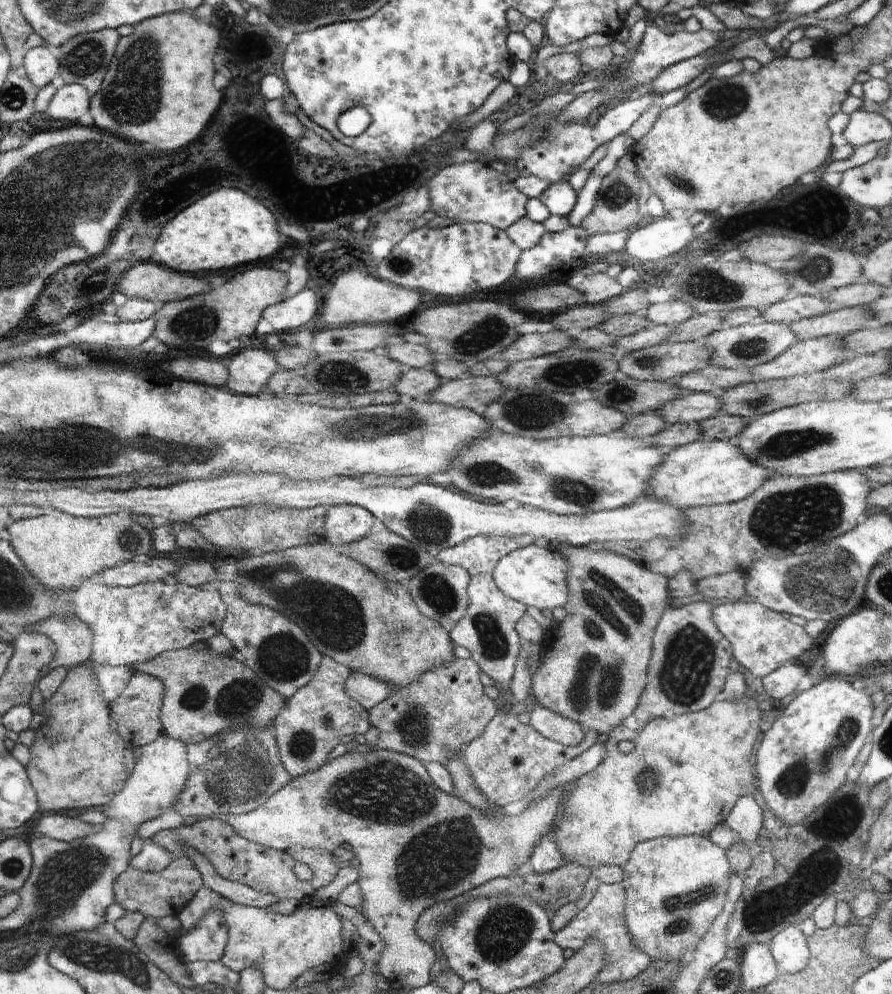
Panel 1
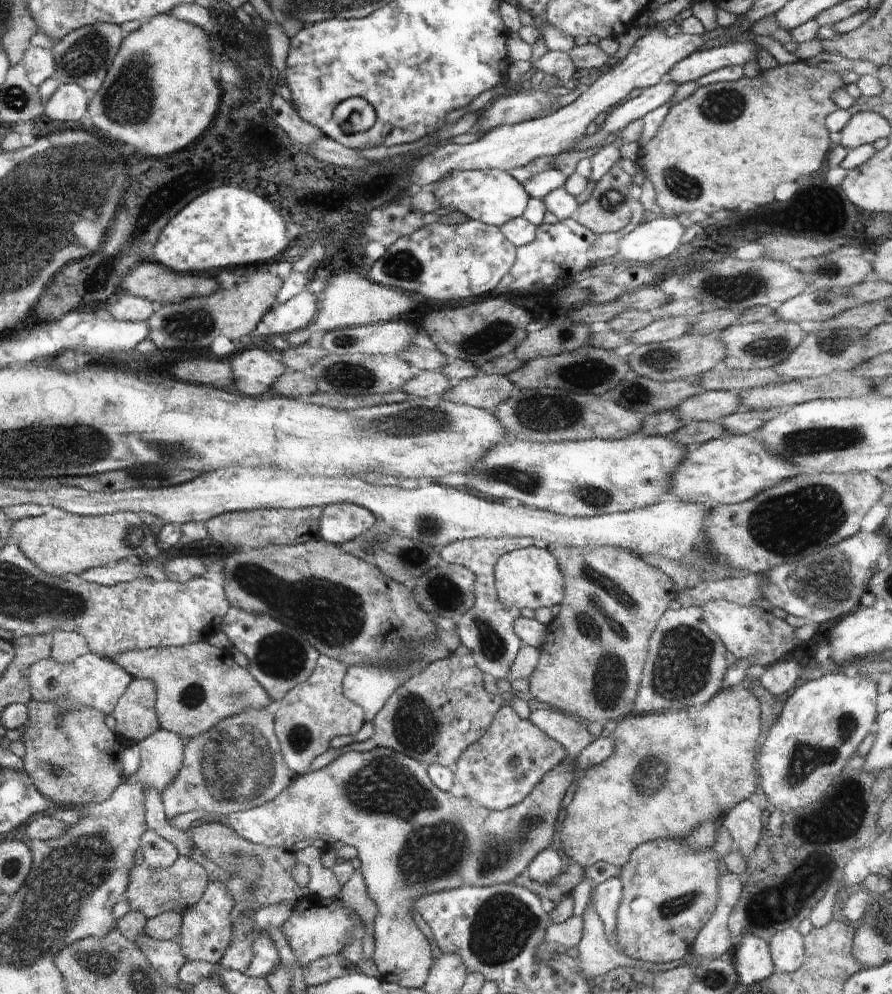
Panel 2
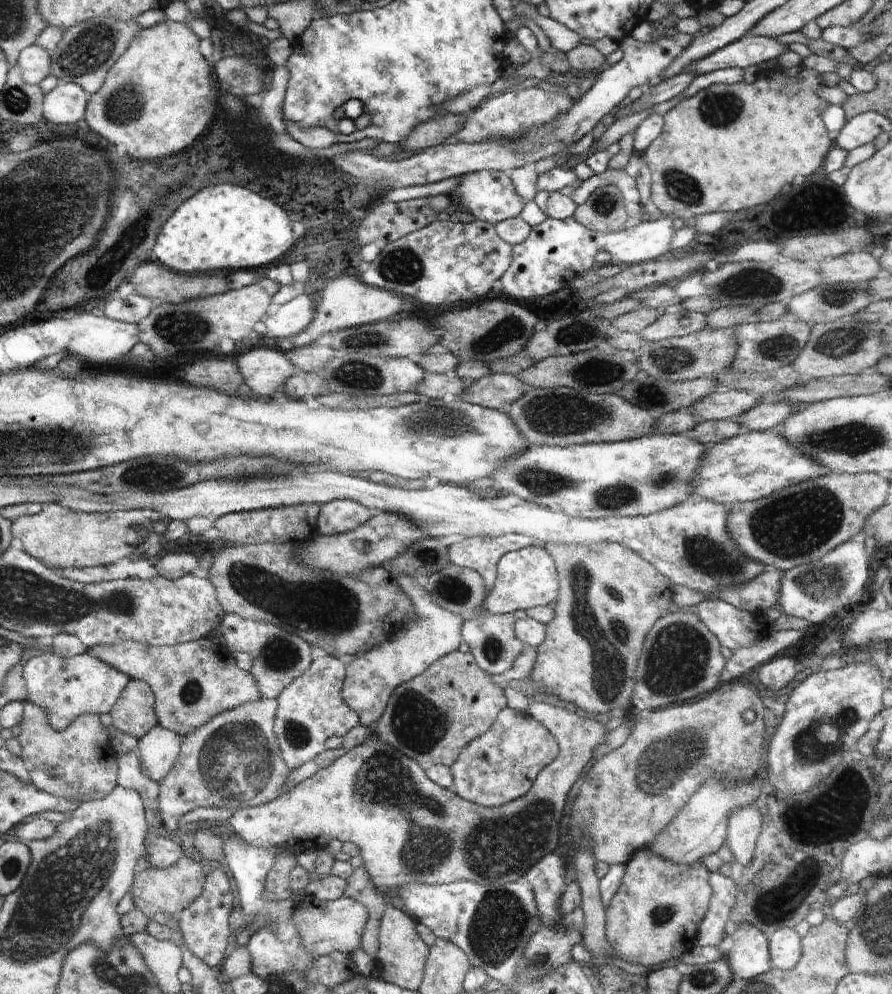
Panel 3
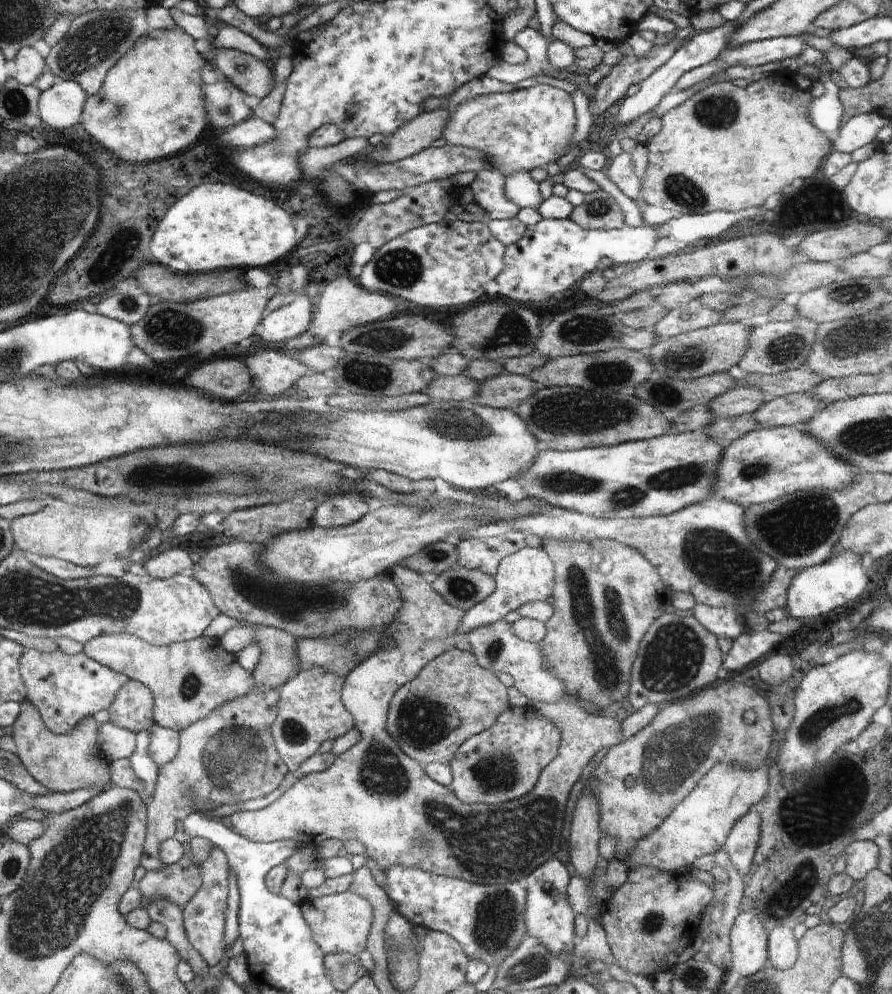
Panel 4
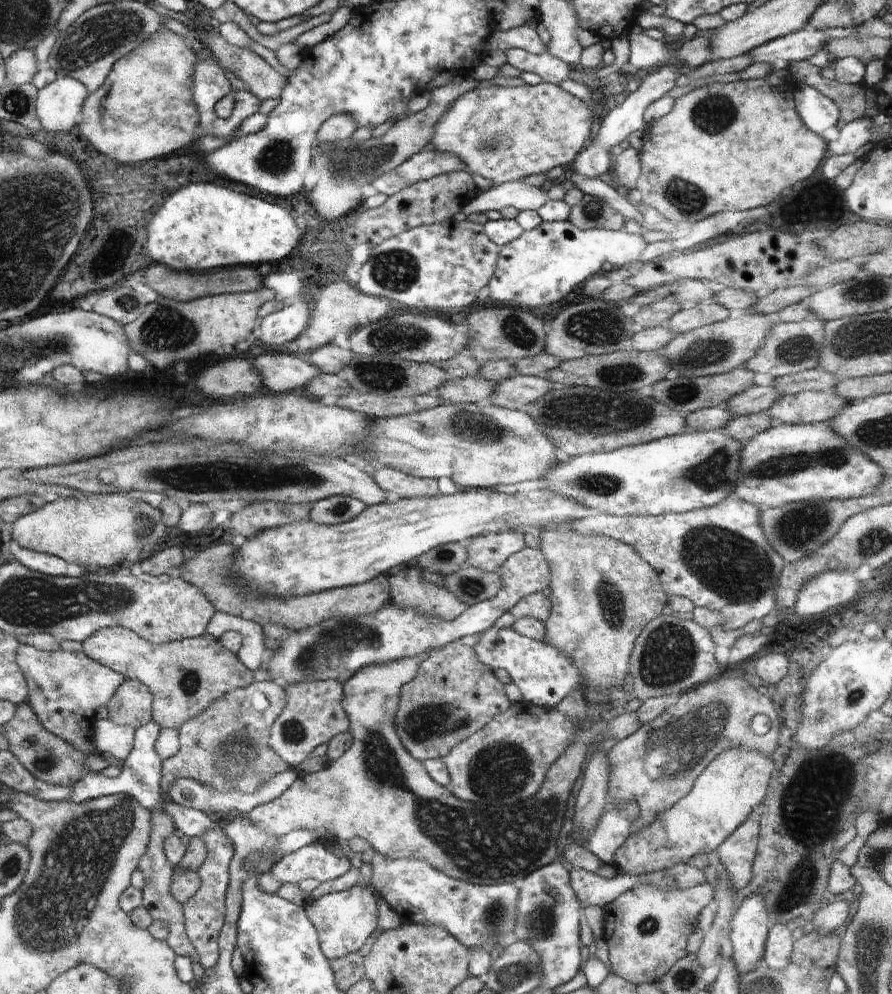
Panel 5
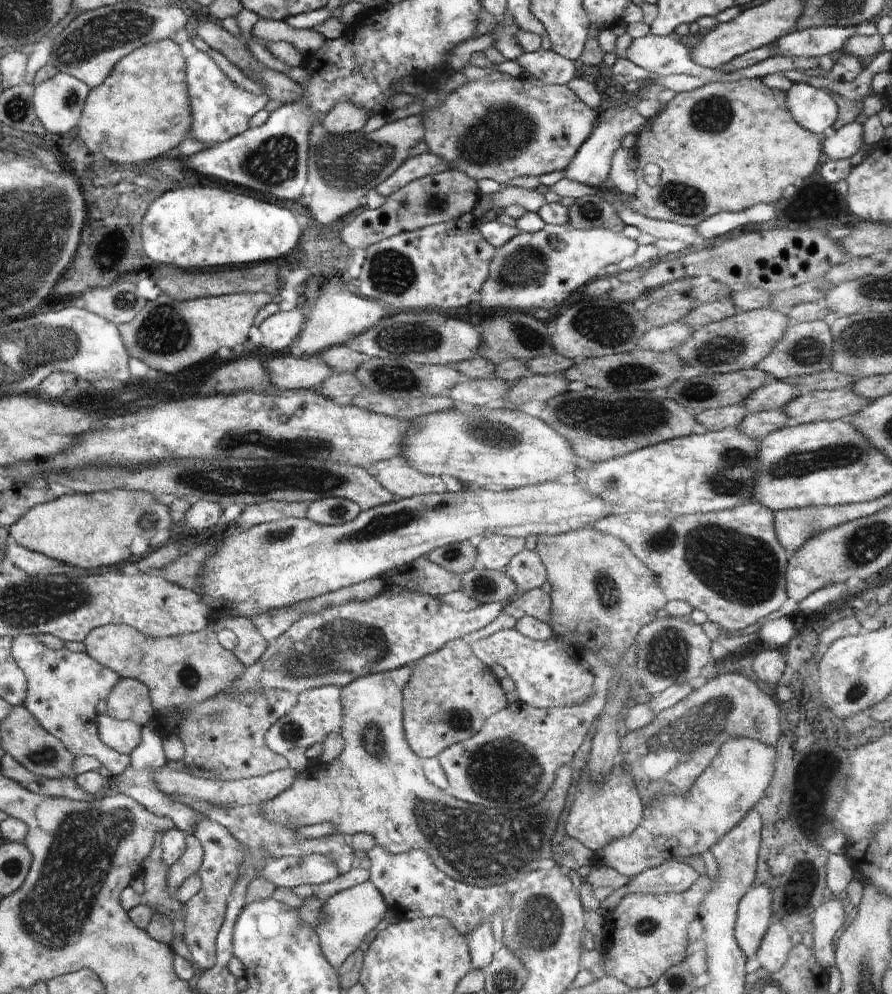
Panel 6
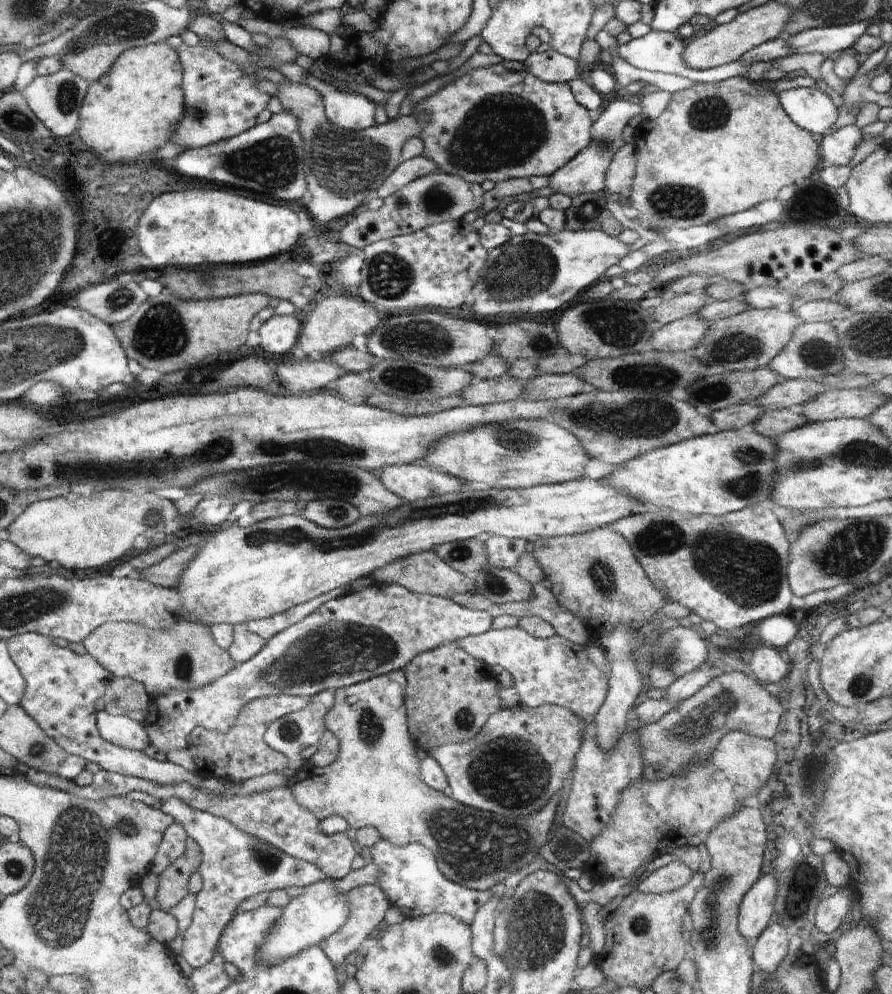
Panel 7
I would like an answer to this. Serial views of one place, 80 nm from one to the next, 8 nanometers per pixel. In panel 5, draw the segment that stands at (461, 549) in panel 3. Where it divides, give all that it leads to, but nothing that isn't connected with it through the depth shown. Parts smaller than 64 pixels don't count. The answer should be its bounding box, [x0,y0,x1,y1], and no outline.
[467,531,524,572]

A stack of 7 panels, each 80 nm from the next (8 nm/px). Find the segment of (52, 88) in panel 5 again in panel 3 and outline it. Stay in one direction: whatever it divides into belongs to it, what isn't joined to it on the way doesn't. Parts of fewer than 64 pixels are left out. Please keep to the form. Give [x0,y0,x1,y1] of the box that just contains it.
[43,82,93,124]

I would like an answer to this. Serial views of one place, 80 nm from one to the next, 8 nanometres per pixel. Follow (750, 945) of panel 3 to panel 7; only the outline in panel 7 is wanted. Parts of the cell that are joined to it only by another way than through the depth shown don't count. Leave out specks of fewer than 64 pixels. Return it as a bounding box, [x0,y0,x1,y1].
[740,875,776,942]

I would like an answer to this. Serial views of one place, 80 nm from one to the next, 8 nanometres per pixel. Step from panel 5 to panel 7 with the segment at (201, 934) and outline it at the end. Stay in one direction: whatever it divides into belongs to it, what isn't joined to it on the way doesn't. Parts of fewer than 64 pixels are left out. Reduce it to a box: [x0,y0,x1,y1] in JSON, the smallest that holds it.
[124,791,329,969]

